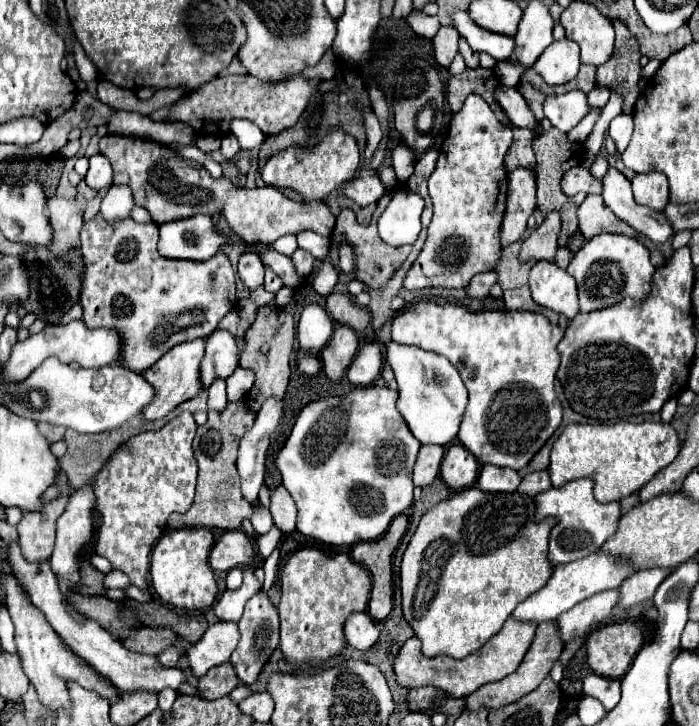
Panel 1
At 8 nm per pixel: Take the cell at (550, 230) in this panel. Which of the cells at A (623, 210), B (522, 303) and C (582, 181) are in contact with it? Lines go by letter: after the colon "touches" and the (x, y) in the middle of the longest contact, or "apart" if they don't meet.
A: apart
B: apart
C: apart

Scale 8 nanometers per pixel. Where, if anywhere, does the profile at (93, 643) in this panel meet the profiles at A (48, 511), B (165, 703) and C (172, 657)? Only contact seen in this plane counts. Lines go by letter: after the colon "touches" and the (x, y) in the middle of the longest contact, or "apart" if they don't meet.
A: touches (24, 556)
B: touches (167, 687)
C: touches (164, 664)

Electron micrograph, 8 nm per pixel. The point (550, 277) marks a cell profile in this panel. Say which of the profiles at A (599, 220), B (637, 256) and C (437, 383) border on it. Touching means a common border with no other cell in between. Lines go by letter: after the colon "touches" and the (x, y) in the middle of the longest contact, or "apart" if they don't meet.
A: apart
B: touches (576, 287)
C: apart

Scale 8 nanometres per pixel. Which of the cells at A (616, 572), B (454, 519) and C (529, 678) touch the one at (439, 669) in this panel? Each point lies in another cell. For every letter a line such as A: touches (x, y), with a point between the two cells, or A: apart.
A: touches (523, 622)
B: touches (463, 657)
C: touches (509, 673)

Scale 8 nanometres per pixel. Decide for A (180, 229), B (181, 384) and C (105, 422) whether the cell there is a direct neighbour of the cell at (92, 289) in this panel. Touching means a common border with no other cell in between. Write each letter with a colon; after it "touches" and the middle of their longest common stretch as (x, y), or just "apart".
A: touches (178, 258)
B: touches (170, 349)
C: touches (128, 369)

